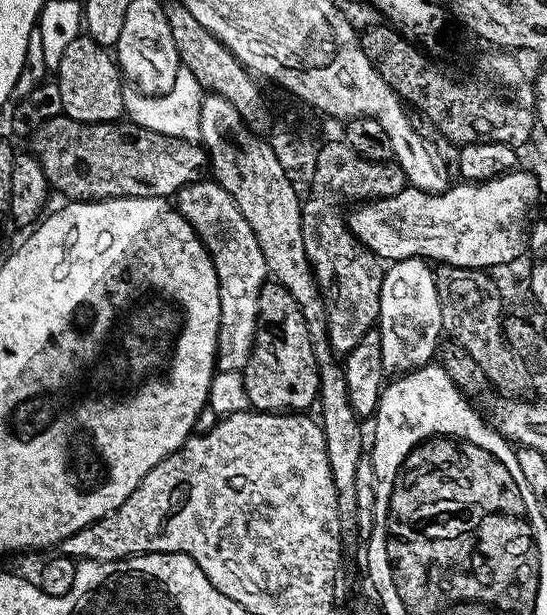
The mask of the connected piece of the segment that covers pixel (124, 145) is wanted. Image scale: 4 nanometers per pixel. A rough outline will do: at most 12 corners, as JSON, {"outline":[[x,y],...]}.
{"outline":[[43,119],[27,139],[69,201],[169,199],[200,142],[132,121]]}

